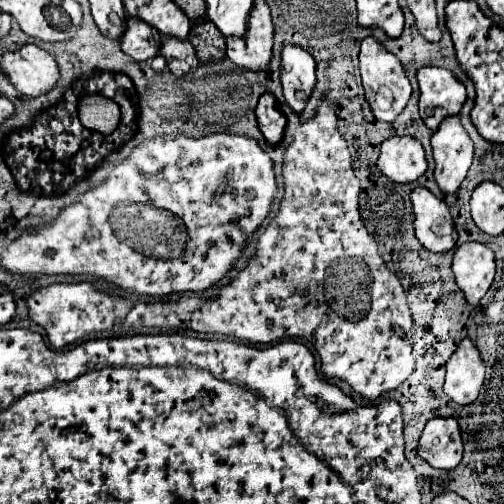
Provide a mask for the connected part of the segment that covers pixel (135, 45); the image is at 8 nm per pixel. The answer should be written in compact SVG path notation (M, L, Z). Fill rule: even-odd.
M130 17L124 39L120 39L120 45L122 45L122 51L132 59L146 61L160 55L160 45L162 45L160 37L162 35L154 27Z

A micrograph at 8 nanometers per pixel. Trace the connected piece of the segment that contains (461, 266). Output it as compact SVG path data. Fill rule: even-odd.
M462 243L454 253L452 271L456 277L456 285L464 293L466 301L476 307L490 289L496 273L494 253L482 243Z

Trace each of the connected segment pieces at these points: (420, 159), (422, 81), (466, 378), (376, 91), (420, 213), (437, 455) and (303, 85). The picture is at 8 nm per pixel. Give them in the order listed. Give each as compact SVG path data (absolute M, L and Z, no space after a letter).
M392 137L380 145L378 169L396 183L412 183L424 175L428 163L420 141L412 137Z
M424 67L418 71L418 85L420 85L420 117L426 123L426 127L434 133L440 123L446 117L458 115L464 101L466 101L466 89L464 85L454 77L452 71L444 71L442 67Z
M462 339L446 363L446 395L458 405L476 401L484 383L484 361L470 339Z
M366 37L360 47L360 73L366 91L366 101L370 103L374 117L378 121L394 121L400 115L400 111L406 107L412 93L402 63L392 53L388 53L374 37Z
M416 187L410 193L416 239L432 253L446 253L456 245L458 233L450 211L442 199L432 195L426 187Z
M430 419L422 431L418 453L436 469L454 469L462 459L462 439L456 419Z
M286 45L282 51L280 77L286 103L300 115L316 85L316 63L312 55L296 45Z

